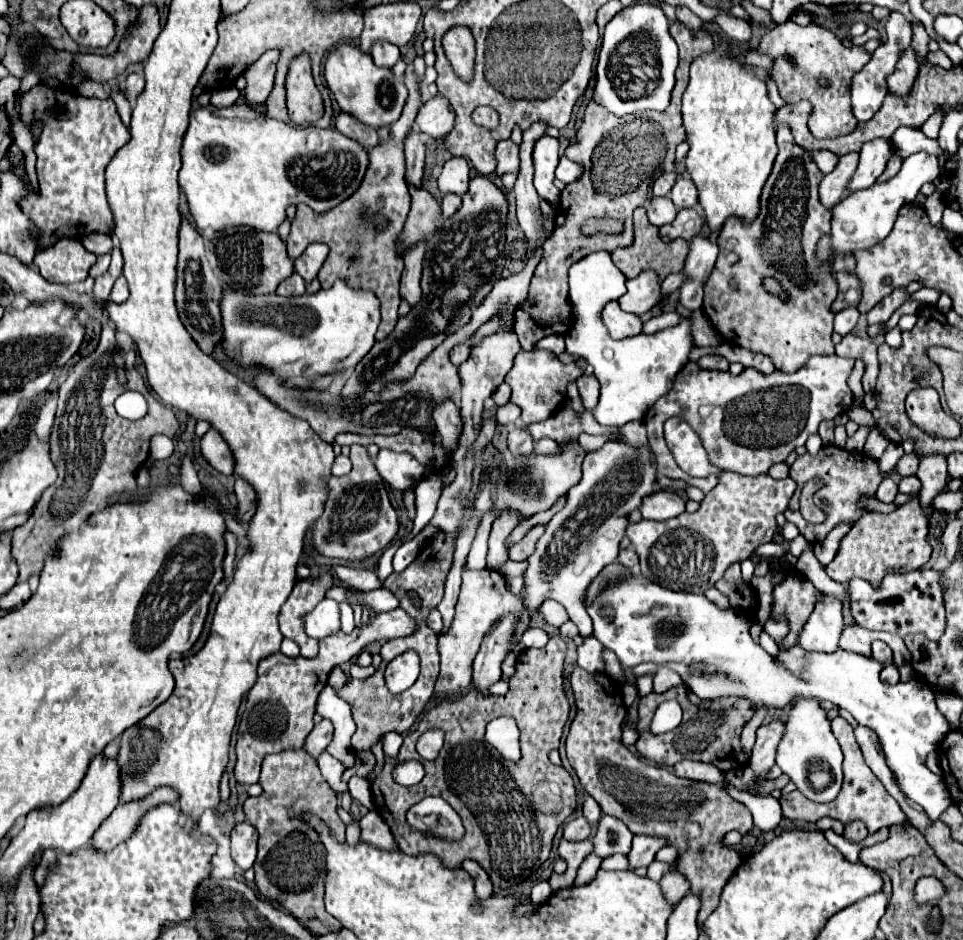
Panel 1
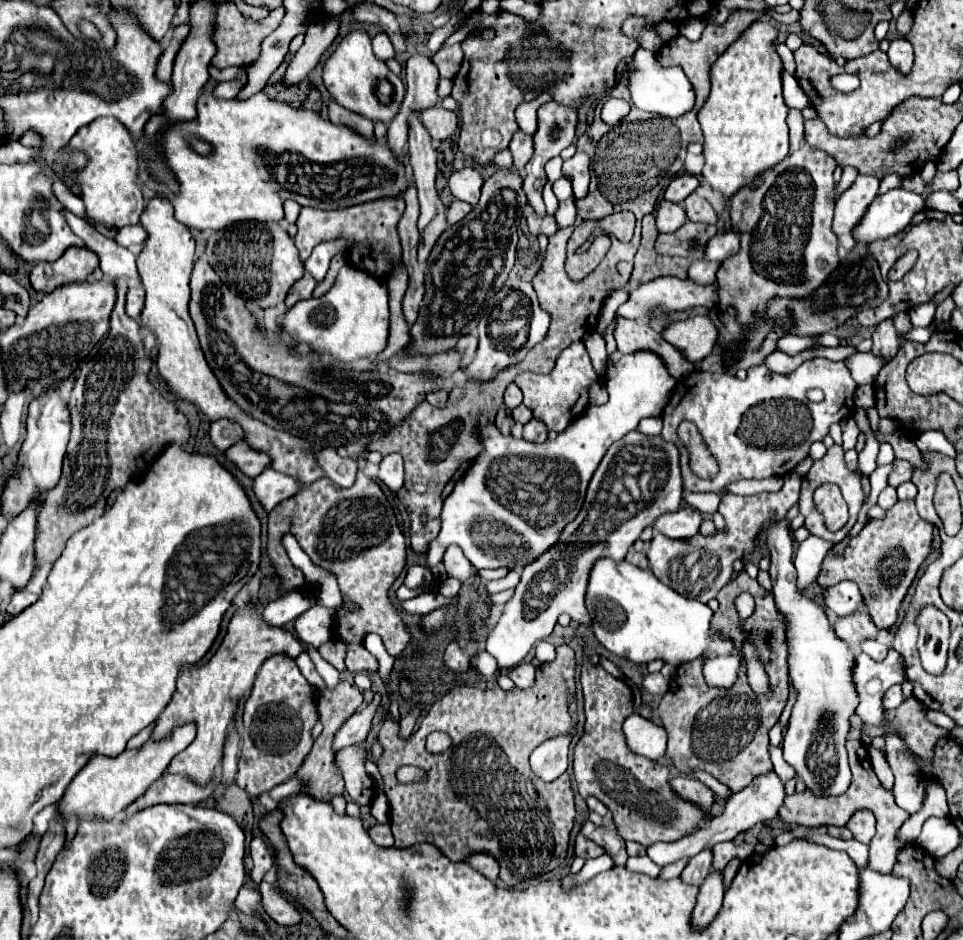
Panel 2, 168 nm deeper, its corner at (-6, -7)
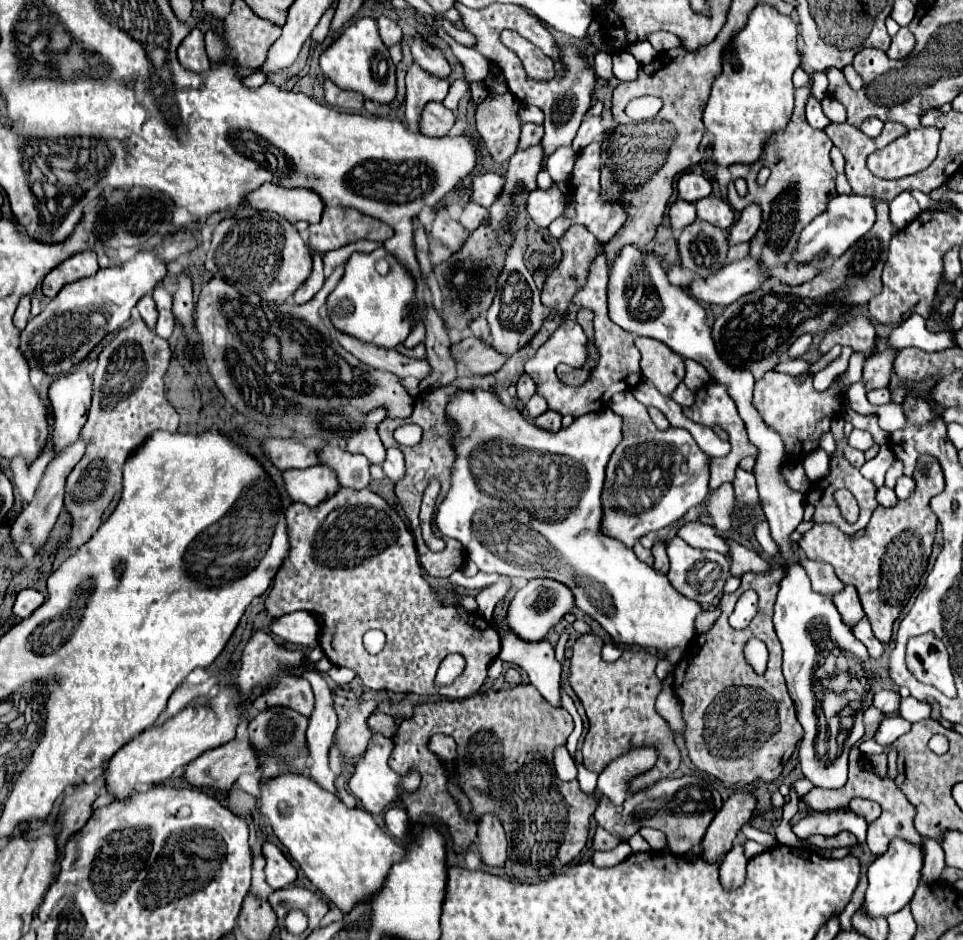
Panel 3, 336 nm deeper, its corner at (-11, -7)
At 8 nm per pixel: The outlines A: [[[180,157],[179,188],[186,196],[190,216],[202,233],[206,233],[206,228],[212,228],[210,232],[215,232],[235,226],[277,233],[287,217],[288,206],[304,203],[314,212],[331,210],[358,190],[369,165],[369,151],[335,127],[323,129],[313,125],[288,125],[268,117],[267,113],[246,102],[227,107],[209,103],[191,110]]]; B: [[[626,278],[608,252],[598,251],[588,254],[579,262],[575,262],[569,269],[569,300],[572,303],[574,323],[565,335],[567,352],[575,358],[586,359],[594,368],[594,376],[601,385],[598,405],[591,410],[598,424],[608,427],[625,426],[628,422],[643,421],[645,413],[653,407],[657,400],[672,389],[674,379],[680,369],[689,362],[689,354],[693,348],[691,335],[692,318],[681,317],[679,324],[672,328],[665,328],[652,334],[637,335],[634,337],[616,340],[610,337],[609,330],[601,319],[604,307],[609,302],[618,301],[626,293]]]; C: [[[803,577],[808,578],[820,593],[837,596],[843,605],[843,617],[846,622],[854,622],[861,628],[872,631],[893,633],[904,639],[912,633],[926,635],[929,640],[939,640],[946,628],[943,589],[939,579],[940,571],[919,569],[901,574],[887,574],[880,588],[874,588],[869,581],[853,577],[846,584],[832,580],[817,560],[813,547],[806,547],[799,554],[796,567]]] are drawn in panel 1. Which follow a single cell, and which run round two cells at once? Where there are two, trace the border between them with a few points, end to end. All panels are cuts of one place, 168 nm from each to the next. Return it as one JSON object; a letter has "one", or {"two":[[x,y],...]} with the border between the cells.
{"A":"one","B":"one","C":{"two":[[845,584],[849,612],[853,621]]}}

